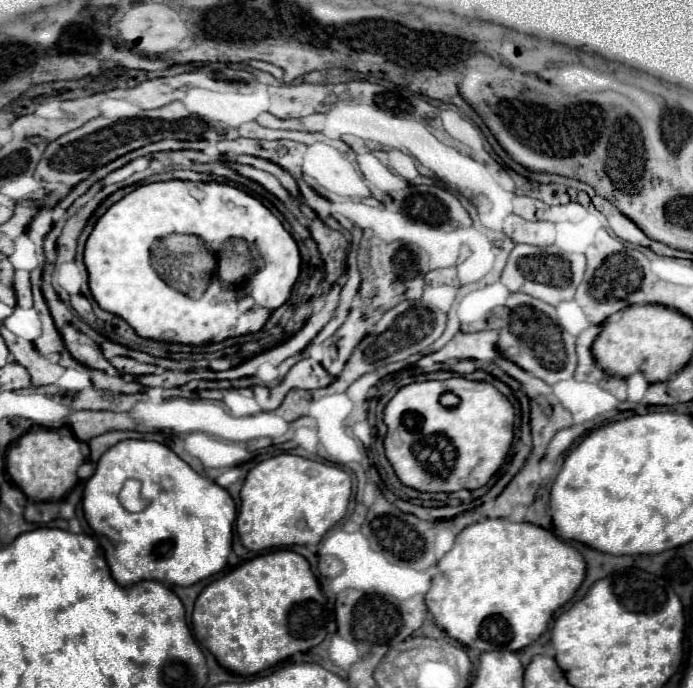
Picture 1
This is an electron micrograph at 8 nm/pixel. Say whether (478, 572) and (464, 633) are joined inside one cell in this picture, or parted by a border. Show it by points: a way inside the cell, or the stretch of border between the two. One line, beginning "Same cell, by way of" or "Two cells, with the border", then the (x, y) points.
Same cell, by way of (470, 609)

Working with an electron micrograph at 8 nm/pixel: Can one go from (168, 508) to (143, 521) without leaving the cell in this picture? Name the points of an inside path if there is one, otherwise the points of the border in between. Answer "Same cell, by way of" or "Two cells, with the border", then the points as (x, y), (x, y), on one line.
Same cell, by way of (156, 517), (143, 519)

